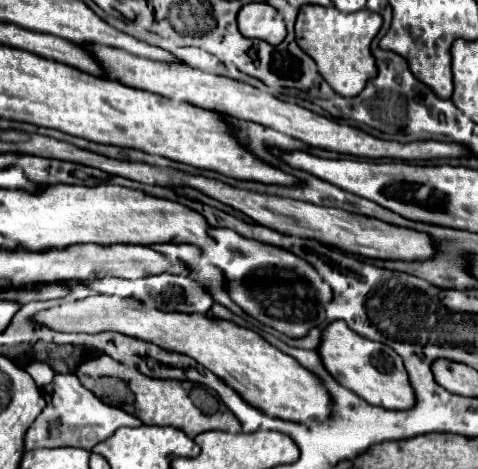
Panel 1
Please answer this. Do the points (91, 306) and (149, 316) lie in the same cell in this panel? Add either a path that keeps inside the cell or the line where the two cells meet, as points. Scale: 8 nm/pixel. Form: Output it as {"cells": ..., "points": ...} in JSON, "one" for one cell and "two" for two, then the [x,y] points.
{"cells":"one","points":[[121,310]]}

